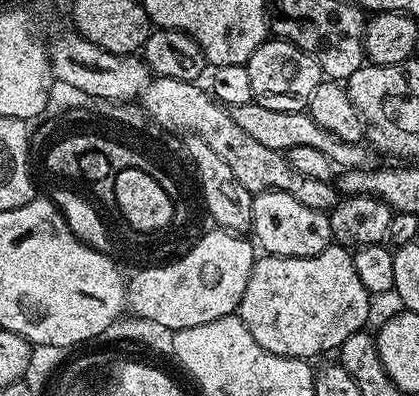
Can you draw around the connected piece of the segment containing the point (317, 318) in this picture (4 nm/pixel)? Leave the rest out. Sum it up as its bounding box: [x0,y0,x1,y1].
[236,243,370,360]

